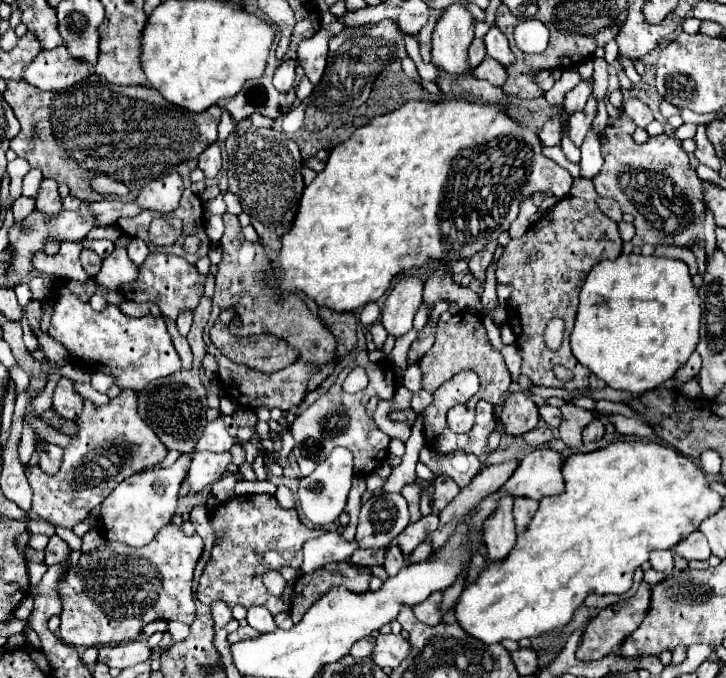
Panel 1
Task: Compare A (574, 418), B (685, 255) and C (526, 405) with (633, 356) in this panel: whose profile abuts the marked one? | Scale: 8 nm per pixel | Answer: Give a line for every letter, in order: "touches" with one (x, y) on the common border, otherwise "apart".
A: apart
B: touches (685, 265)
C: apart

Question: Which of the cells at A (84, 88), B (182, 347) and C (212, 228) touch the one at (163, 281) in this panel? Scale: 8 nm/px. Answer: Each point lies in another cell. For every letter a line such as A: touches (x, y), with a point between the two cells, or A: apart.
A: touches (178, 255)
B: touches (170, 318)
C: apart

